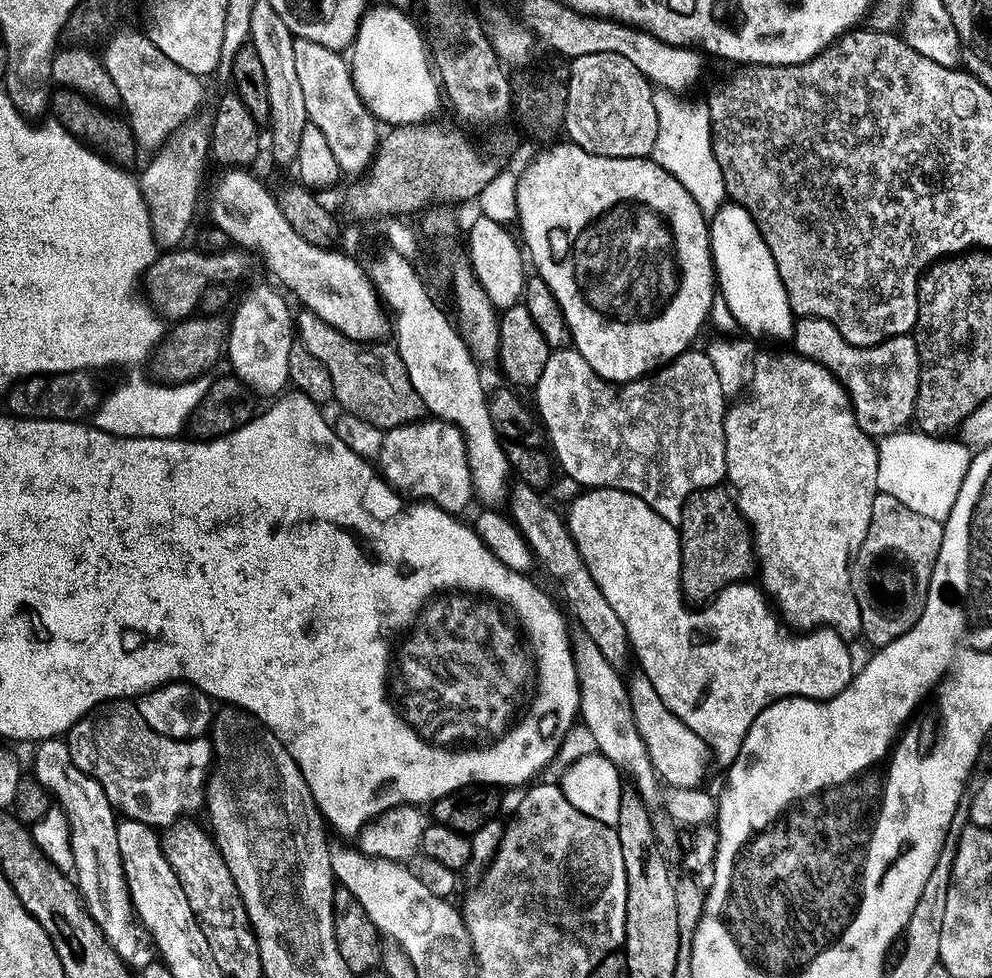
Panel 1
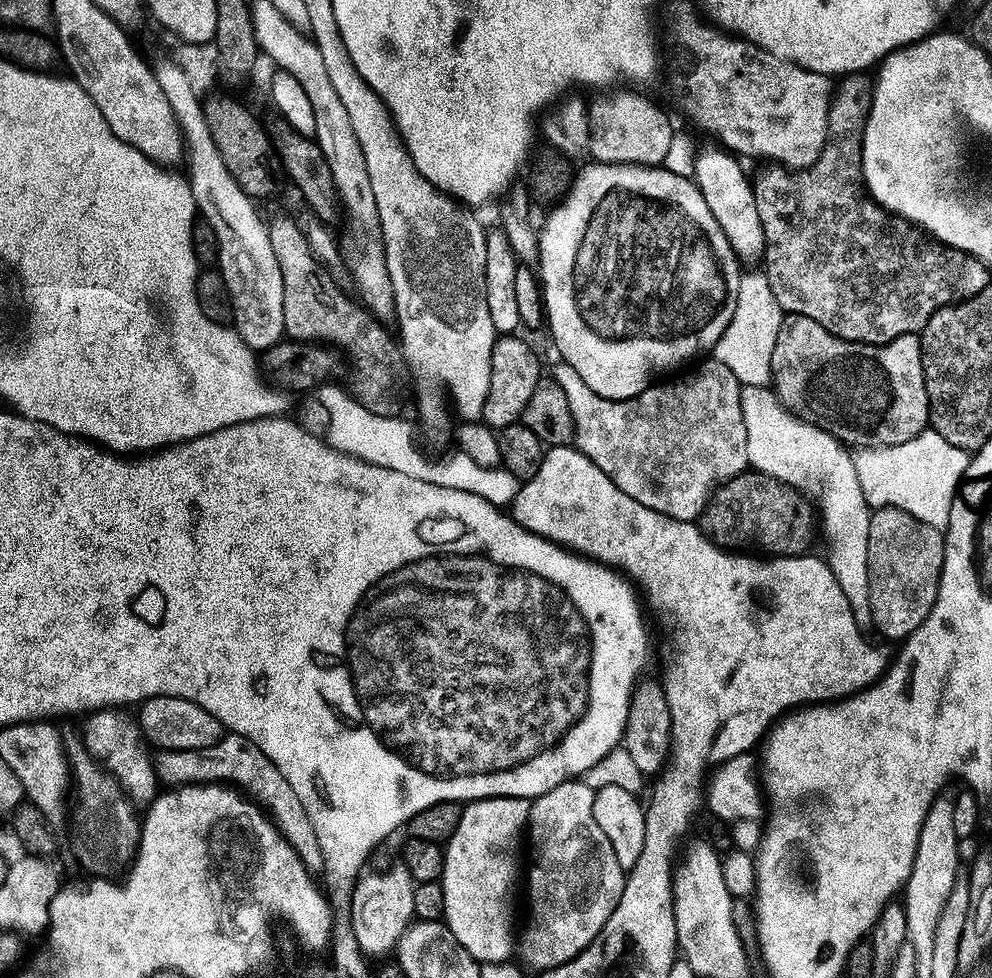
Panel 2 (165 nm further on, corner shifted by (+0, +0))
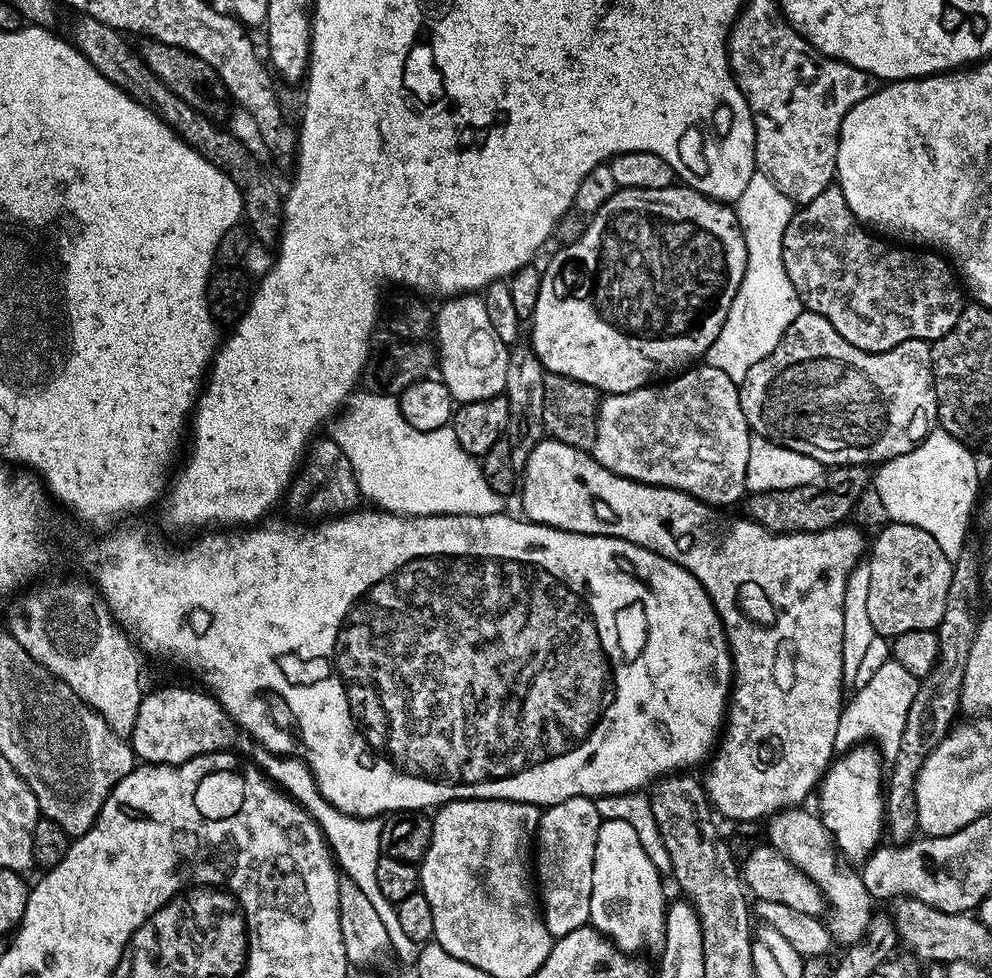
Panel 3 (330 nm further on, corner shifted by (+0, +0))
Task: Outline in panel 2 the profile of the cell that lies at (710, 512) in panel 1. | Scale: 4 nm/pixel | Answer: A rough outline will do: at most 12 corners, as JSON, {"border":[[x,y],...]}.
{"border":[[745,470],[698,527],[725,550],[803,556],[818,516],[790,484]]}

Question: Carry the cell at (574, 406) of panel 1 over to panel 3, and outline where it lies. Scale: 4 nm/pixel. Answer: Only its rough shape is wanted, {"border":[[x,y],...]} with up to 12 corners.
{"border":[[706,362],[600,402],[590,455],[741,503],[753,433]]}

